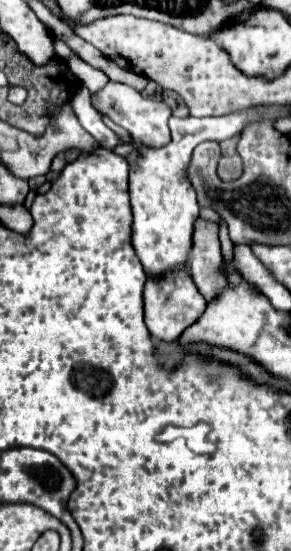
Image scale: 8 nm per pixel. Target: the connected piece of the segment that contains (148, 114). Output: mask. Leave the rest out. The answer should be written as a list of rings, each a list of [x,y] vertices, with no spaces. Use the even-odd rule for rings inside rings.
[[[108,82],[98,94],[92,94],[92,104],[94,104],[94,108],[98,108],[98,112],[106,114],[112,122],[126,128],[132,134],[132,138],[144,146],[158,148],[158,146],[166,146],[170,142],[168,118],[172,116],[172,110],[168,108],[168,104],[164,100],[144,98],[138,90],[134,90],[122,82]]]

